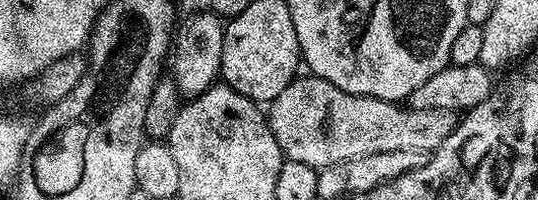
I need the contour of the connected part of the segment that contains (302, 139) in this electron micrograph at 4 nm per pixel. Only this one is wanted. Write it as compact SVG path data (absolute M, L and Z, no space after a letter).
M313 74L299 75L291 84L284 86L284 90L280 90L276 99L268 104L268 123L283 157L292 162L304 162L304 166L319 170L336 166L340 162L352 162L356 158L368 158L368 154L389 154L394 150L432 154L442 145L444 138L454 132L459 119L457 112L416 110L409 106L399 106L393 100L348 94L332 86L332 82Z

